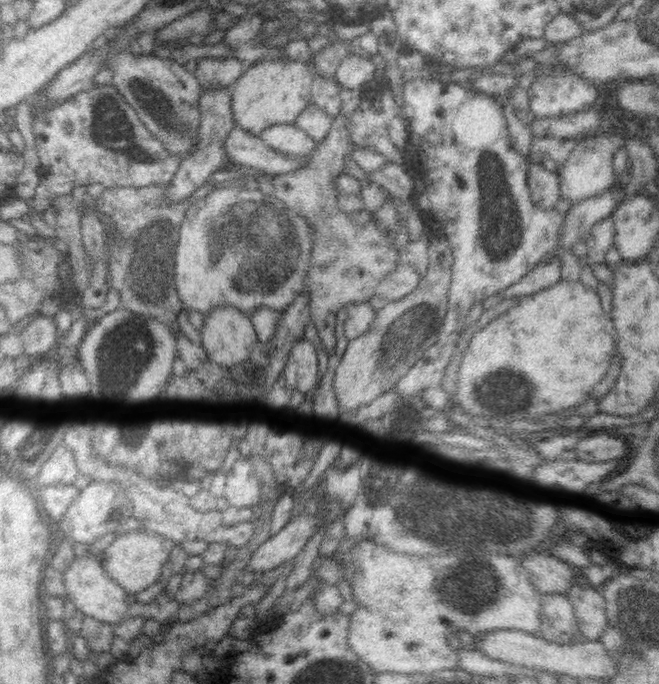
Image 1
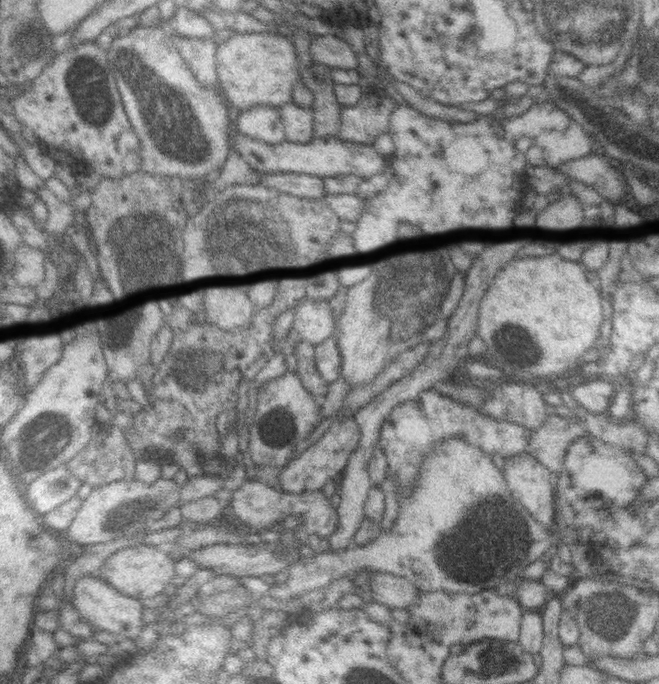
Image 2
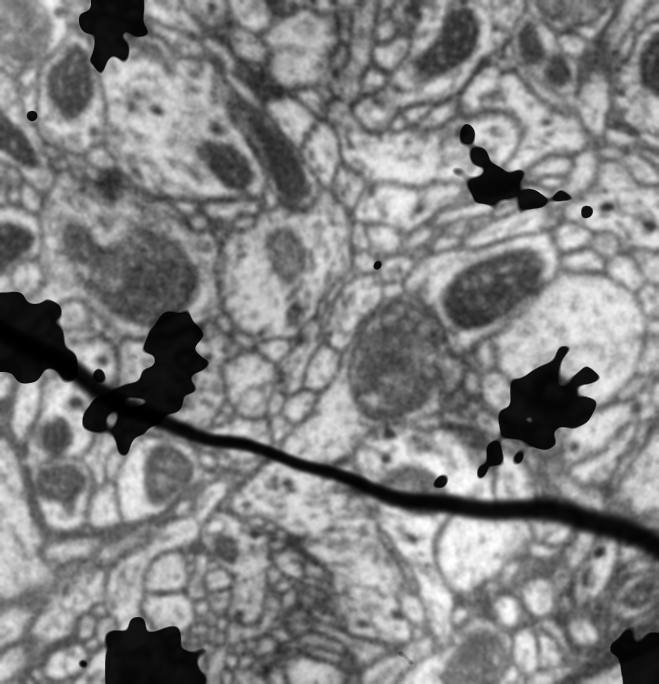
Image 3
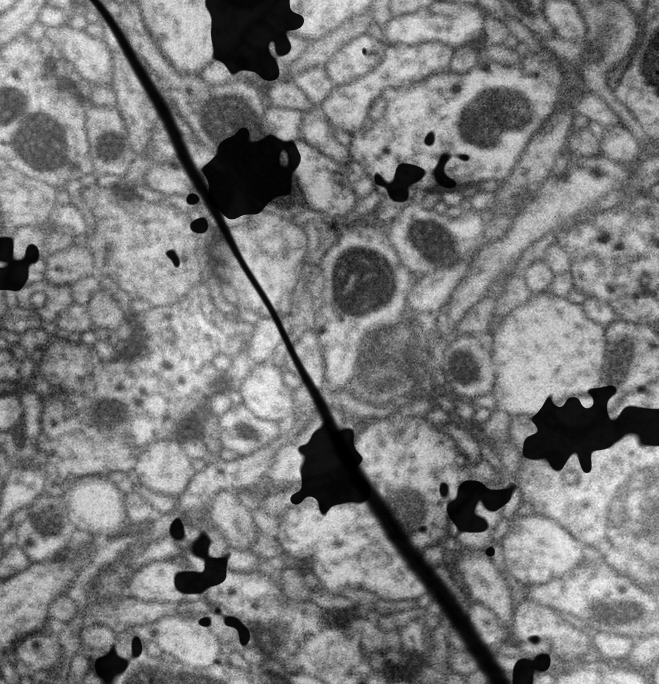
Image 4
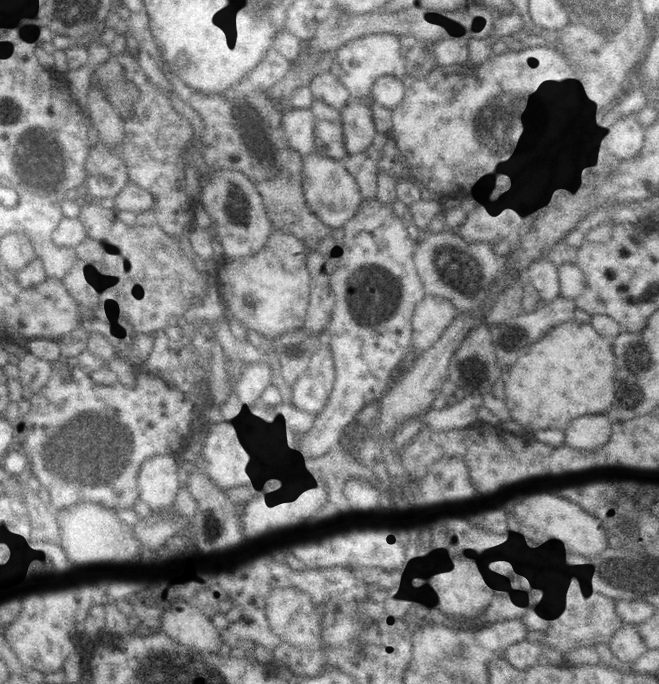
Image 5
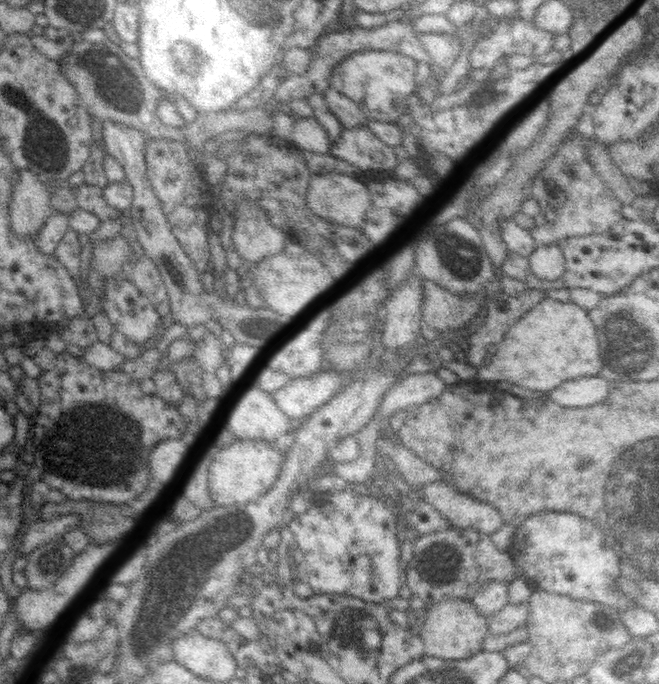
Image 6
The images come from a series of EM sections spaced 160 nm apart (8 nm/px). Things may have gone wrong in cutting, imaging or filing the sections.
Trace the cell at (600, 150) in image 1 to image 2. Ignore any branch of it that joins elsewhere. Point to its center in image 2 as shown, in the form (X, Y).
(560, 220)

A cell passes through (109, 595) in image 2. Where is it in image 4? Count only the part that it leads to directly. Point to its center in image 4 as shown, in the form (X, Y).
(187, 637)

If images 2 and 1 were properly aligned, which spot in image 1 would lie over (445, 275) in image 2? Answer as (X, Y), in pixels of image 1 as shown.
(438, 332)

